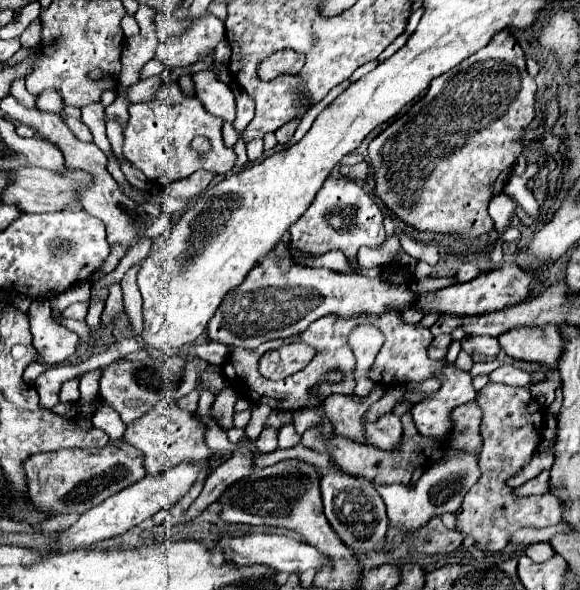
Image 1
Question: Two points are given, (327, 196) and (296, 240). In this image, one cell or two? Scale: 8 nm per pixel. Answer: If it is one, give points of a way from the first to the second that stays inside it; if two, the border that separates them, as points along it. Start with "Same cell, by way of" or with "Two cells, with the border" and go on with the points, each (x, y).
Same cell, by way of (295, 238)

